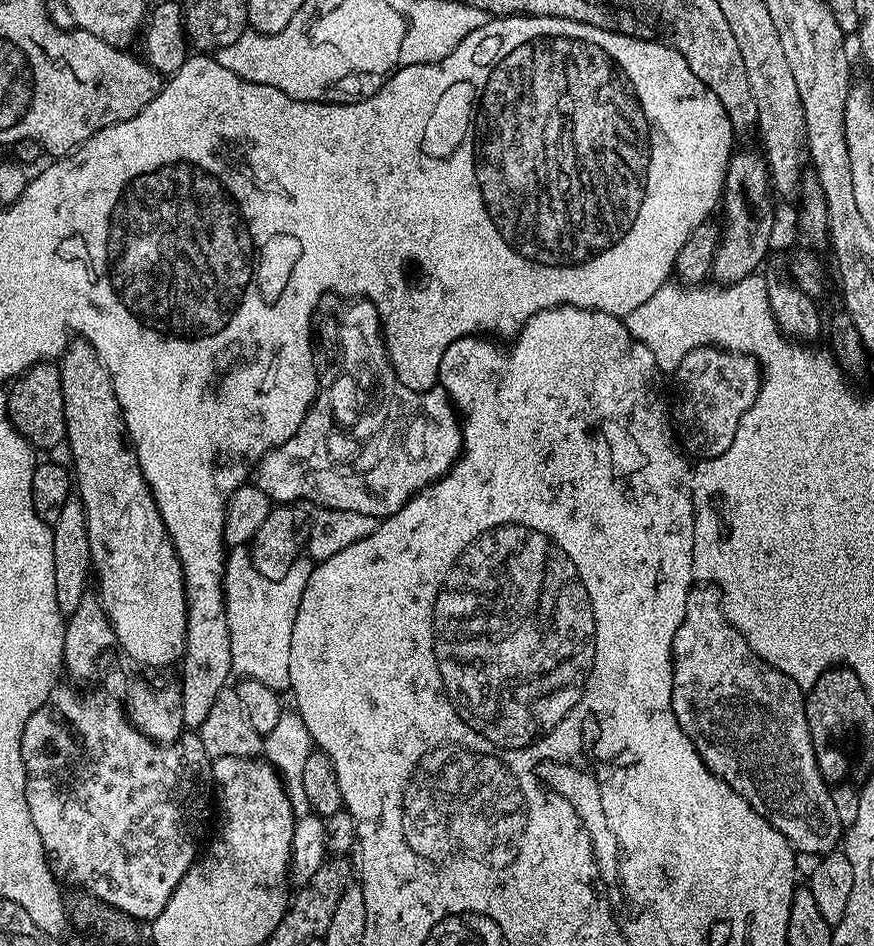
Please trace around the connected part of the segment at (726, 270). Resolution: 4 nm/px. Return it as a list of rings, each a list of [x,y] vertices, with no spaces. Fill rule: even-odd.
[[[748,148],[742,149],[741,152],[740,149],[733,151],[732,157],[728,159],[728,169],[724,179],[724,195],[722,197],[724,220],[722,219],[720,230],[720,245],[716,247],[710,273],[711,279],[717,285],[733,284],[742,278],[753,275],[759,269],[756,267],[767,258],[768,247],[772,244],[772,227],[776,224],[776,208],[772,205],[771,188],[768,162],[759,151],[751,152]]]

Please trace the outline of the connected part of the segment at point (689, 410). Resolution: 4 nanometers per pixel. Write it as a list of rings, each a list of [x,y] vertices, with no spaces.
[[[701,346],[690,350],[676,367],[676,409],[671,409],[674,432],[681,449],[697,461],[709,460],[734,442],[742,414],[754,406],[758,398],[762,369],[751,356],[729,352],[726,348]]]

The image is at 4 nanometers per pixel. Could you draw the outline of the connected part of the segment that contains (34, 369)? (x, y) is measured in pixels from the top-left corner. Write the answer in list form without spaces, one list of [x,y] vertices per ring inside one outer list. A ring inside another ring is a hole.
[[[45,362],[30,366],[11,381],[8,393],[8,421],[22,434],[33,449],[56,448],[65,443],[66,414],[62,402],[62,378],[55,363]]]

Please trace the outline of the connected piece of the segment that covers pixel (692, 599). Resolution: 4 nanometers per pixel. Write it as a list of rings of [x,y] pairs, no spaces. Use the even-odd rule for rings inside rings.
[[[711,586],[693,587],[691,594],[686,602],[686,614],[682,618],[682,624],[672,639],[672,709],[674,718],[678,720],[678,726],[690,738],[690,742],[698,750],[702,762],[714,773],[722,782],[726,782],[737,792],[746,802],[750,802],[752,809],[774,830],[778,830],[792,845],[797,853],[819,857],[821,854],[827,854],[837,847],[842,840],[842,829],[838,822],[838,810],[834,810],[834,798],[832,797],[832,788],[827,780],[818,770],[818,762],[814,754],[814,742],[810,738],[810,730],[806,722],[806,710],[804,709],[805,693],[793,682],[786,674],[782,674],[776,668],[771,668],[765,660],[758,658],[754,650],[746,642],[744,635],[733,626],[726,618],[724,606],[720,598],[719,591]]]

